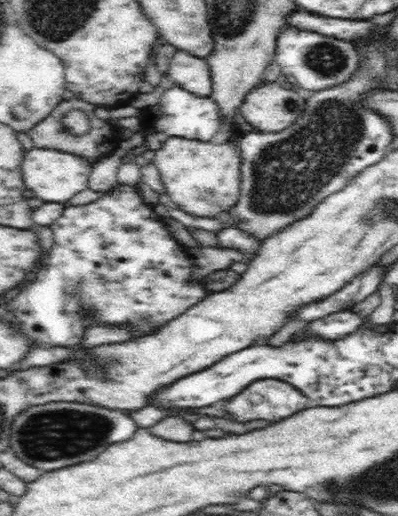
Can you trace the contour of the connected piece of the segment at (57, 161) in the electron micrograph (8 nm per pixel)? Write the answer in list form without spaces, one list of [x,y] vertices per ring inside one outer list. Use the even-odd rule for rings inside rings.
[[[33,149],[25,155],[23,161],[23,181],[29,191],[33,191],[35,197],[49,201],[49,203],[65,203],[79,191],[87,189],[88,175],[92,164],[83,157],[57,153],[51,149]]]

